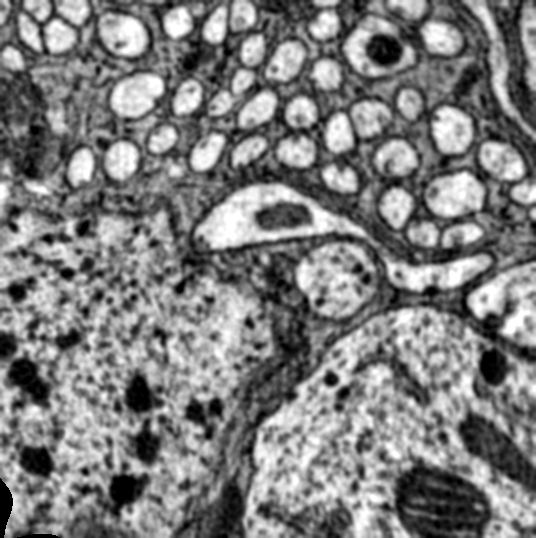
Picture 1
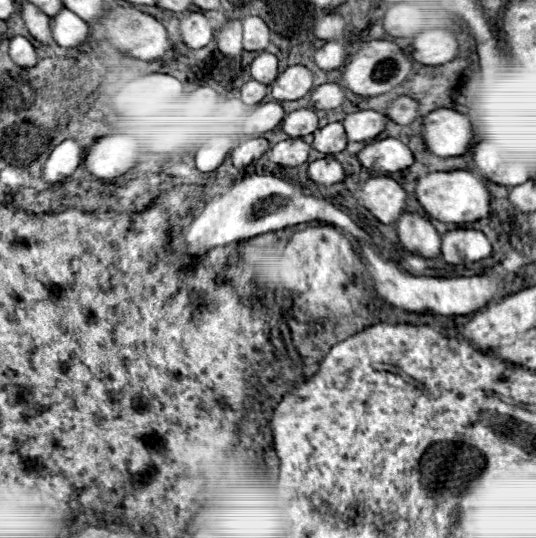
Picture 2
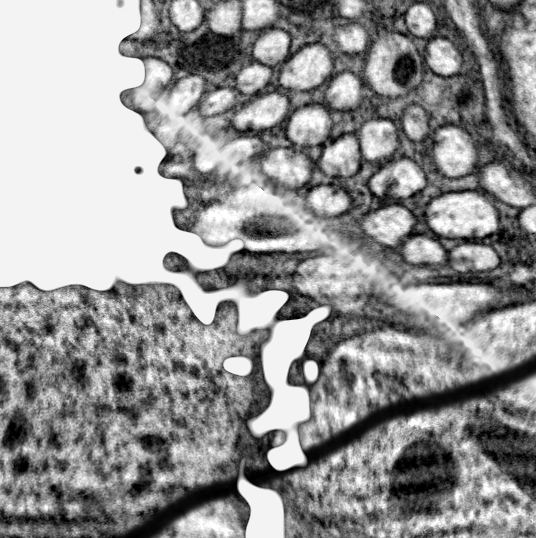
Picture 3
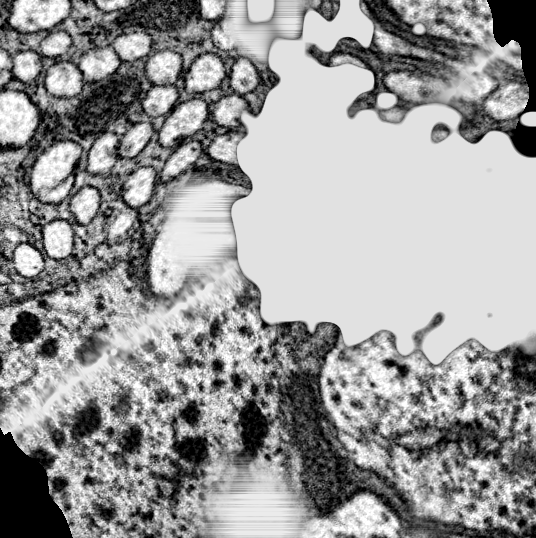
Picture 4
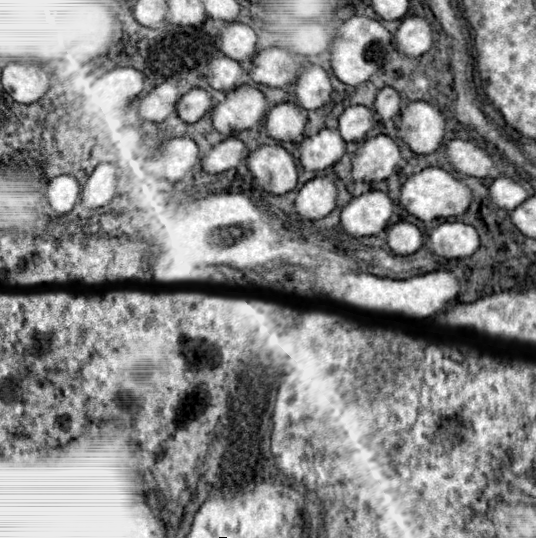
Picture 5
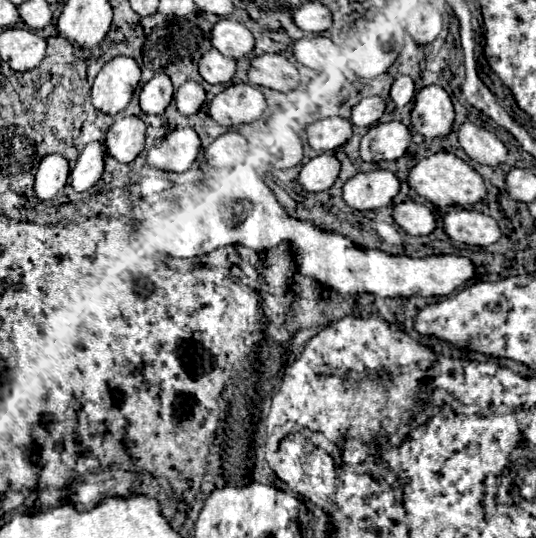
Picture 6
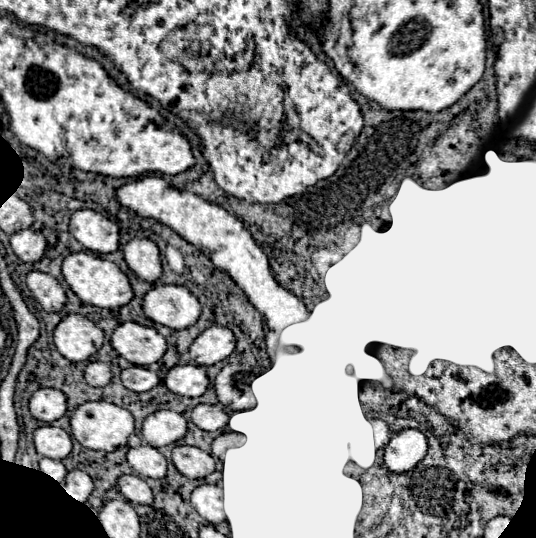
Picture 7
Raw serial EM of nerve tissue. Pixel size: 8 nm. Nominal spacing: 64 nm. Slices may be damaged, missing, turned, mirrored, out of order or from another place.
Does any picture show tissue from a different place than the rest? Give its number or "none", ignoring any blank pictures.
none

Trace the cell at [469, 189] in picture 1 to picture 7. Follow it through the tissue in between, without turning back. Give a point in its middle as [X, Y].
[99, 283]

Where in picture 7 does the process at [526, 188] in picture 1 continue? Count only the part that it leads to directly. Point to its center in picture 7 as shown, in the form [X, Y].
[28, 245]

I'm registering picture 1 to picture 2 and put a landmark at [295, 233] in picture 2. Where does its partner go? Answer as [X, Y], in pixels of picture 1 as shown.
[312, 246]

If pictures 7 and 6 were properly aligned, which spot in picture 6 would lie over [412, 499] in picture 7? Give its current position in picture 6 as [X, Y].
[24, 134]

